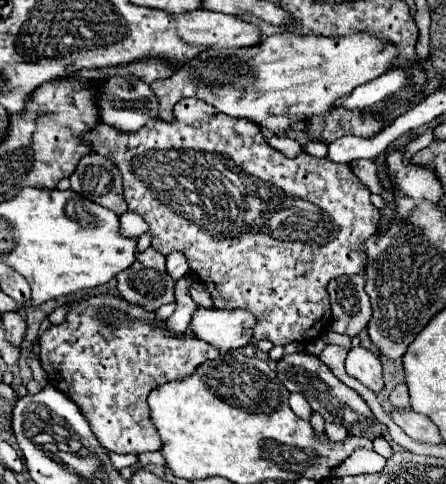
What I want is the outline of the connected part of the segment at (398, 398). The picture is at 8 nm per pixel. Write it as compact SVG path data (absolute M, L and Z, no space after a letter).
M404 382L398 384L398 386L390 392L390 404L392 404L394 408L400 408L400 410L410 408L410 402L408 402L408 388L406 388Z

